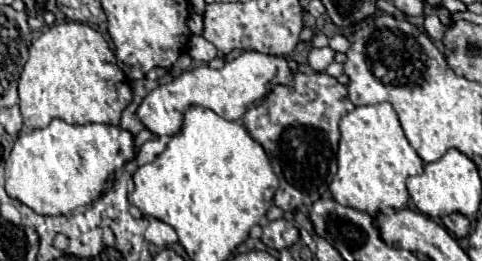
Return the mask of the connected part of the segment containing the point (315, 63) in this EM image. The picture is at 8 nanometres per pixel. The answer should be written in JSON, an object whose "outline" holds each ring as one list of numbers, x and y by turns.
{"outline":[[325,46,325,48,313,48,311,54,309,54,309,66,315,72,323,72,333,62,333,56,335,56,335,52,329,46]]}

